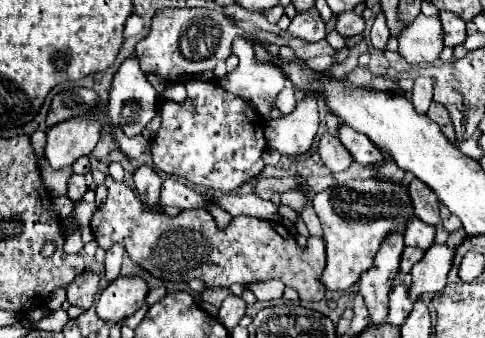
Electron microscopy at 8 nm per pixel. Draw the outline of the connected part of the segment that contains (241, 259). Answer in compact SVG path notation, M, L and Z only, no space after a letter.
M111 176L105 178L107 186L107 200L97 212L93 214L91 228L95 234L95 240L99 246L109 250L115 242L123 244L131 256L131 260L145 270L149 270L153 276L161 280L173 280L173 282L187 282L191 278L199 278L205 282L207 288L217 288L217 286L231 286L231 284L255 284L255 282L265 282L265 280L281 280L285 286L293 288L303 302L319 302L325 298L325 288L319 284L319 272L323 272L325 264L325 240L319 236L309 236L307 246L301 248L293 234L283 228L279 222L271 220L259 220L251 216L237 216L229 222L227 228L219 228L213 216L207 210L183 210L177 216L165 216L165 214L155 214L149 212L139 198L123 184L115 182Z

